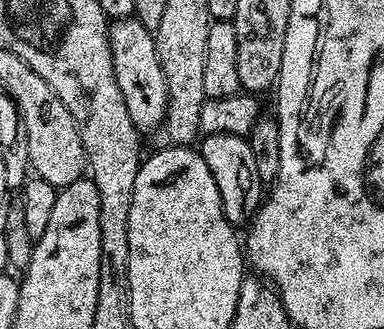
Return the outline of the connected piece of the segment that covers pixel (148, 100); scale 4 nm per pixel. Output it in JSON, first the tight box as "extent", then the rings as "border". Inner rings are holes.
{"extent":[109,17,170,132],"border":[[[135,17],[111,21],[109,28],[112,68],[116,72],[116,84],[120,84],[120,96],[124,96],[124,104],[128,104],[128,116],[132,116],[132,124],[138,131],[153,132],[164,120],[170,99],[153,33]]]}

